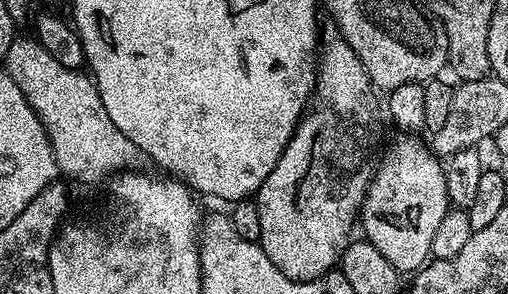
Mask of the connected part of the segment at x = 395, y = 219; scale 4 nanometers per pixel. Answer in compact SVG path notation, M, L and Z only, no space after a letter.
M415 138L405 139L409 140L393 145L387 157L380 164L378 161L361 209L362 235L389 258L400 274L415 272L428 263L433 233L449 207L444 165L439 165L440 161Z

